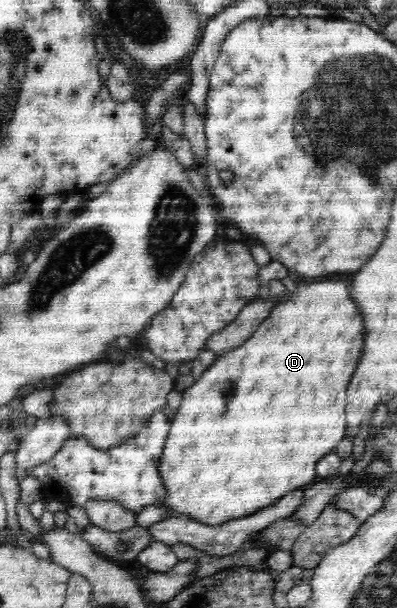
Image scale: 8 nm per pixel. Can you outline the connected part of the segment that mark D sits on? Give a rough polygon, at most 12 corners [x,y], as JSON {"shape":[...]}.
{"shape":[[301,284],[182,400],[168,516],[212,527],[311,484],[365,322]]}

